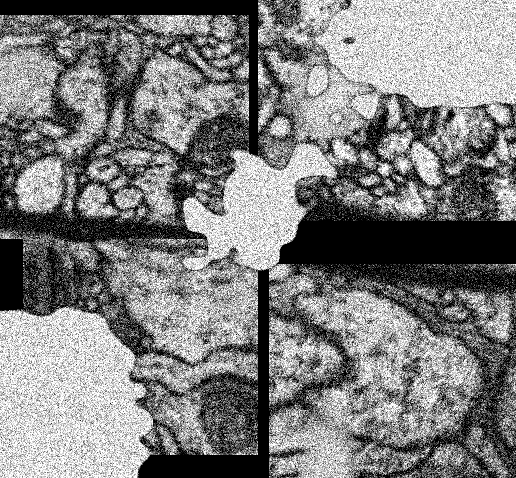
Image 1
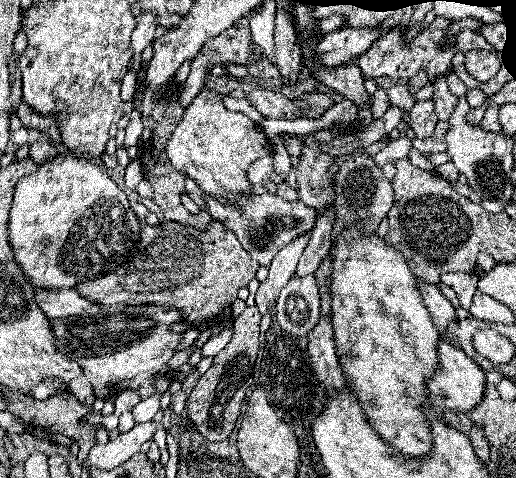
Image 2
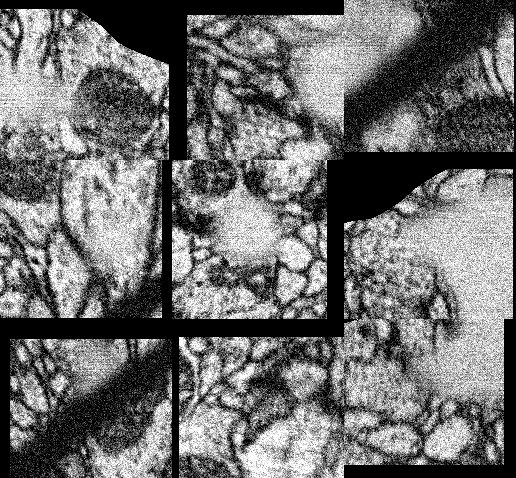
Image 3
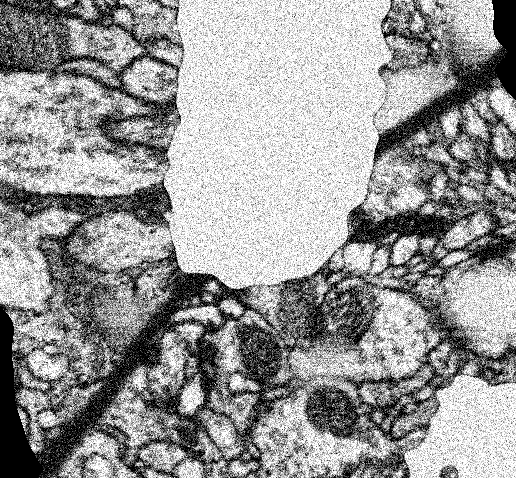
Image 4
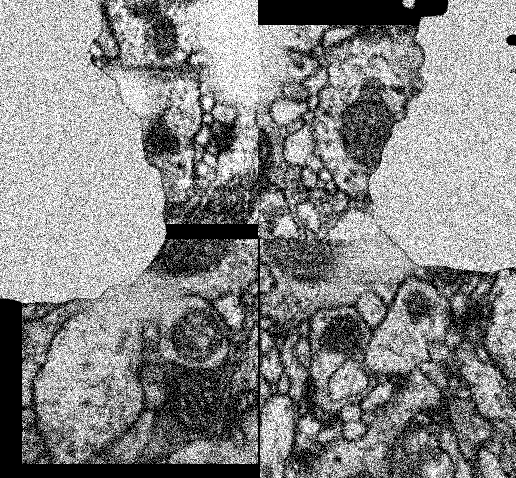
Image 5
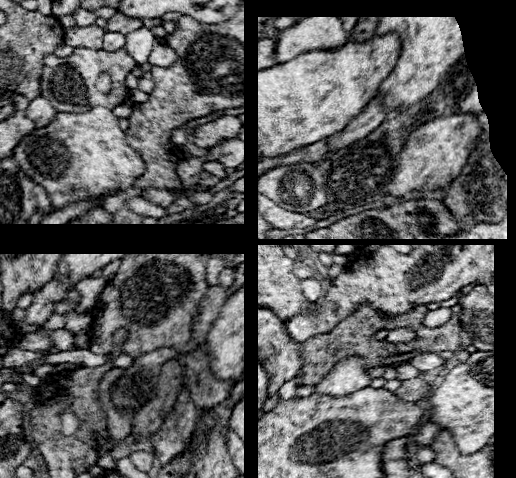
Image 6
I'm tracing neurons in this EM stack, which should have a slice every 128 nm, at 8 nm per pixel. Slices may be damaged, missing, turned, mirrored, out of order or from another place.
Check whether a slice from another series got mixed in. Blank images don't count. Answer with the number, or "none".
none

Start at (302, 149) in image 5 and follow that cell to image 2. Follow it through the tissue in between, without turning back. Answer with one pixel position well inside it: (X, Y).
(128, 84)

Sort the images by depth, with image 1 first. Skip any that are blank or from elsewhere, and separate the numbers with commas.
1, 3, 4, 2, 6, 5

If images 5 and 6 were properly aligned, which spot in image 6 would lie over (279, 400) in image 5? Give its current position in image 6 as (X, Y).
(101, 14)

